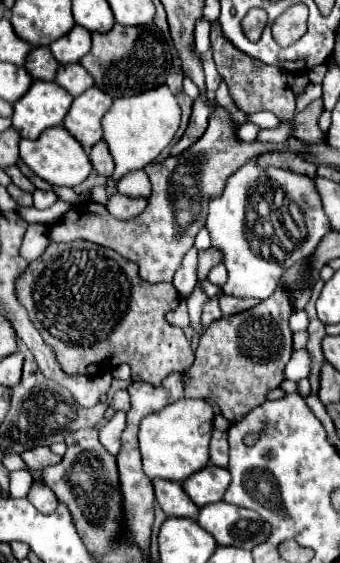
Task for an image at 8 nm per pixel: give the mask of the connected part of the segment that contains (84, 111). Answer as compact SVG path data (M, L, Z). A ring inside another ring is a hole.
M90 87L86 93L74 99L70 111L62 121L62 127L70 131L70 135L76 137L76 141L80 141L88 151L102 139L100 119L110 109L110 105L112 99L106 93L102 93L98 87Z

